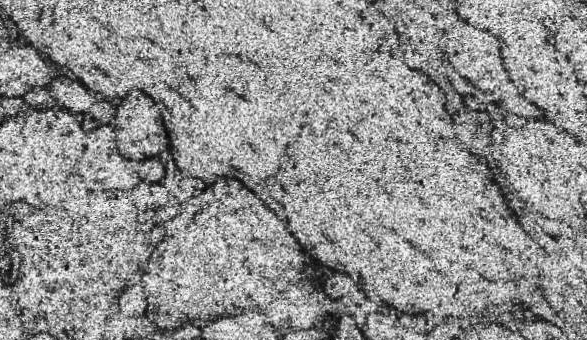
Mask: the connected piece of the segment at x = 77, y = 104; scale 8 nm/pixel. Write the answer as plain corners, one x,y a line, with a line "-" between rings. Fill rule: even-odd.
54,77
48,85
48,93
56,103
62,105
62,109
84,115
92,105
92,93
86,89
86,85
72,77

